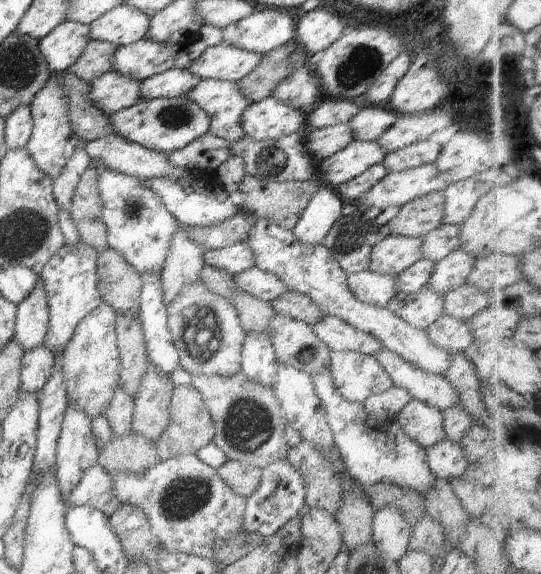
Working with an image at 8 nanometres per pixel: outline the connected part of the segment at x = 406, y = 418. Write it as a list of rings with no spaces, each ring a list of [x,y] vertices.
[[[416,398],[404,406],[395,420],[402,432],[424,449],[447,439],[441,411]]]

